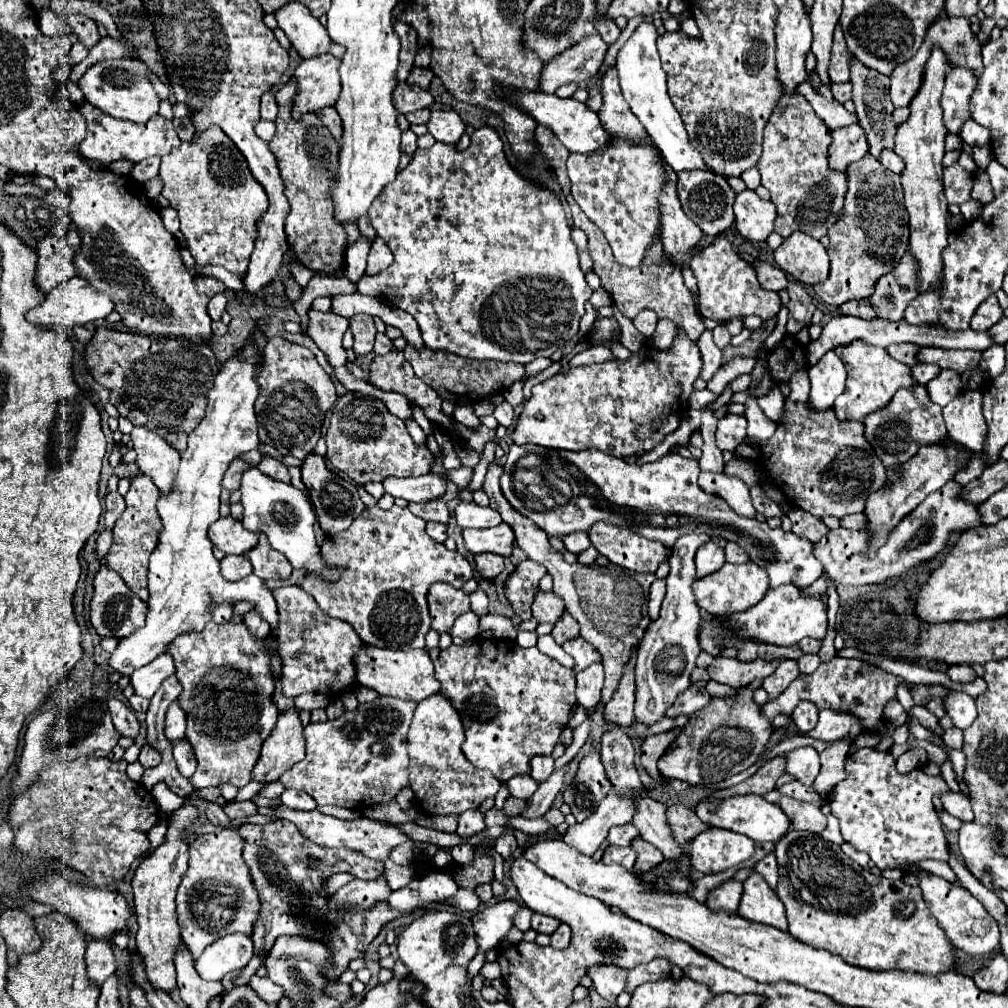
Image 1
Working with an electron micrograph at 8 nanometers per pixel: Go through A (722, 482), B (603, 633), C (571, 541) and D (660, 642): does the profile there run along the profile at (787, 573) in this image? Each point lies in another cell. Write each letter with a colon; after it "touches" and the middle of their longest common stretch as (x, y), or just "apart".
A: touches (732, 509)
B: touches (515, 508)
C: touches (574, 532)
D: touches (688, 534)

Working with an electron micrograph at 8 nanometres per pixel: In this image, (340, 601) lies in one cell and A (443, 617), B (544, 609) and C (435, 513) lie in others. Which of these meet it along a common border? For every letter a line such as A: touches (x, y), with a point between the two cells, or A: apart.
A: touches (427, 593)
B: apart
C: touches (415, 515)

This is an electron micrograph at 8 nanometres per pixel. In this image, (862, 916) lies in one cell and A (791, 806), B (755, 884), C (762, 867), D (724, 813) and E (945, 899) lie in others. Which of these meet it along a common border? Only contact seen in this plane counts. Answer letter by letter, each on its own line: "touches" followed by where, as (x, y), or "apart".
A: touches (806, 830)
B: touches (784, 908)
C: touches (777, 869)
D: touches (783, 835)
E: touches (934, 918)

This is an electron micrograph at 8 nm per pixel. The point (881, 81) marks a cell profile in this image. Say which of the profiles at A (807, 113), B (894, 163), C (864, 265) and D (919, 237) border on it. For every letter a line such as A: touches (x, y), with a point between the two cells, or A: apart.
A: apart
B: touches (885, 149)
C: touches (873, 155)
D: touches (893, 138)

